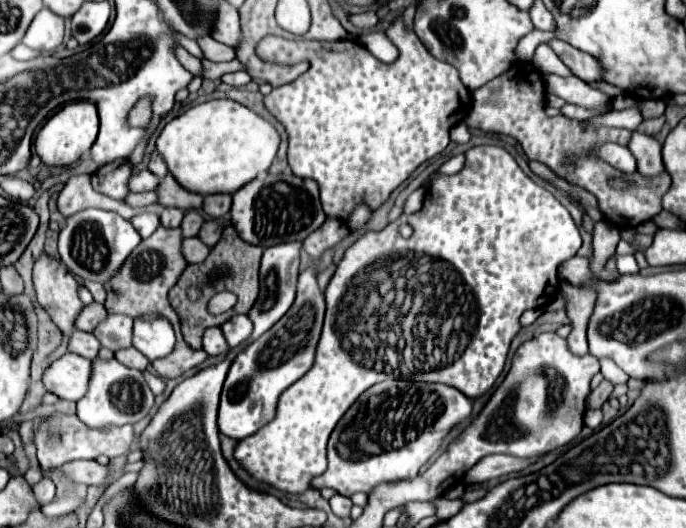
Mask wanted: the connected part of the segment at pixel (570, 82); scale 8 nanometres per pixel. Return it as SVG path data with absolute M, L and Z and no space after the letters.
M548 74L545 76L545 87L547 93L565 98L567 102L573 102L573 104L589 108L589 110L603 108L611 102L611 98L605 92L589 86L587 82L583 82L577 76L561 78L561 76Z

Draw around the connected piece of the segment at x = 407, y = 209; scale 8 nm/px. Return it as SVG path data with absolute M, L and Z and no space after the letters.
M423 188L415 190L415 192L407 198L407 202L405 202L405 206L403 206L403 212L405 212L405 214L413 214L413 212L417 212L417 210L421 208L423 194L425 194L425 190L423 190Z

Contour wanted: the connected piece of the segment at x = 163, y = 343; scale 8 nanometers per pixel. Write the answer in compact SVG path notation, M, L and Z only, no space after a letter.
M135 318L133 324L133 346L147 358L165 358L175 350L175 332L165 318Z

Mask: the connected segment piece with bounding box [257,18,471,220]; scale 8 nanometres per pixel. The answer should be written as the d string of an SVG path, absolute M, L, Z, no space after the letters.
M397 18L387 30L387 38L401 52L391 64L379 62L373 54L369 54L369 50L353 40L297 42L269 36L257 46L257 54L263 60L277 60L281 64L311 60L311 68L305 74L265 96L265 106L289 132L287 160L293 174L319 182L323 210L329 218L347 220L351 210L361 202L365 202L371 210L377 210L389 198L393 188L409 178L415 166L447 148L451 126L461 122L465 118L463 114L467 114L471 106L471 92L461 86L457 70L431 56L415 32L405 30L401 18Z

